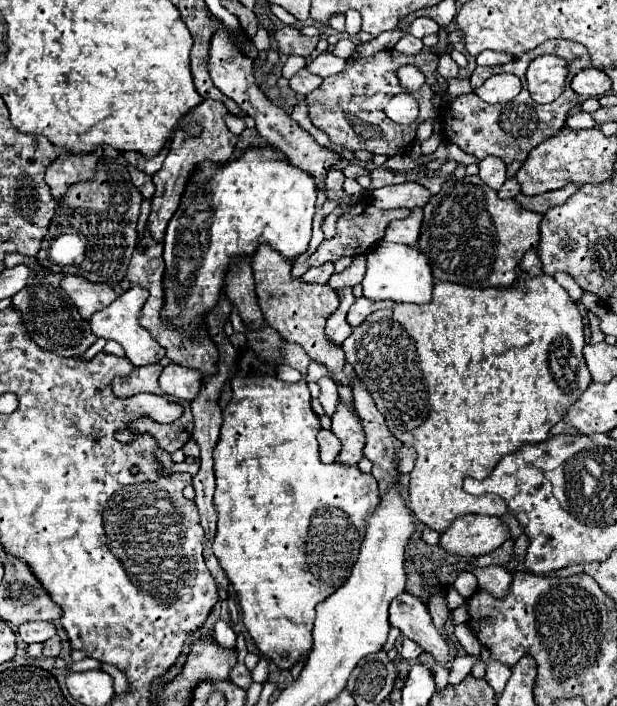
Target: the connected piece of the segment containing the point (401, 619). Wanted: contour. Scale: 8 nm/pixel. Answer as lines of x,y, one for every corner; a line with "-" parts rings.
409,593
397,595
389,605
389,623
393,627
399,627
403,635
421,645
421,649
433,655
433,659
445,663
447,669
451,667
453,659
449,657
447,643
433,627
427,607
417,597

